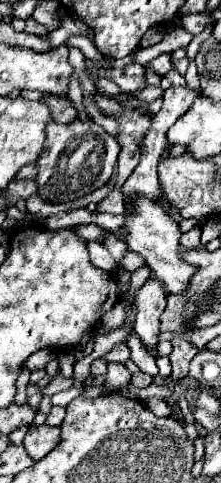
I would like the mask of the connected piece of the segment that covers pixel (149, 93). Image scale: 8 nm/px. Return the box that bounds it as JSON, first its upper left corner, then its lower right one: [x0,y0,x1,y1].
[130,86,162,102]

